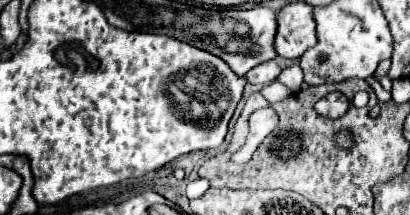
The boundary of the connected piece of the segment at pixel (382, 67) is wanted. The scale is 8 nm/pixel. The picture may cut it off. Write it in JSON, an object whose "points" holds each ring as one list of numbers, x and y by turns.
{"points":[[391,60,382,61,378,67,377,71,375,71,375,75,377,75,378,82,385,87,387,91,391,91,391,79,389,79,388,71,391,65]]}

